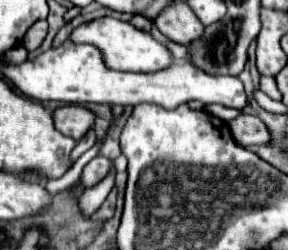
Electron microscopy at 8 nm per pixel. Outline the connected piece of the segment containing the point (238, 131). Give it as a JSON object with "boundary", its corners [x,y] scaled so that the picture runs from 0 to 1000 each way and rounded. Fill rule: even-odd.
{"boundary":[[[837,456],[830,472],[795,488],[802,536],[816,552],[816,568],[830,584],[934,584],[941,576],[941,544],[934,544],[934,512],[920,504],[920,488],[892,464],[865,464],[865,456]]]}

